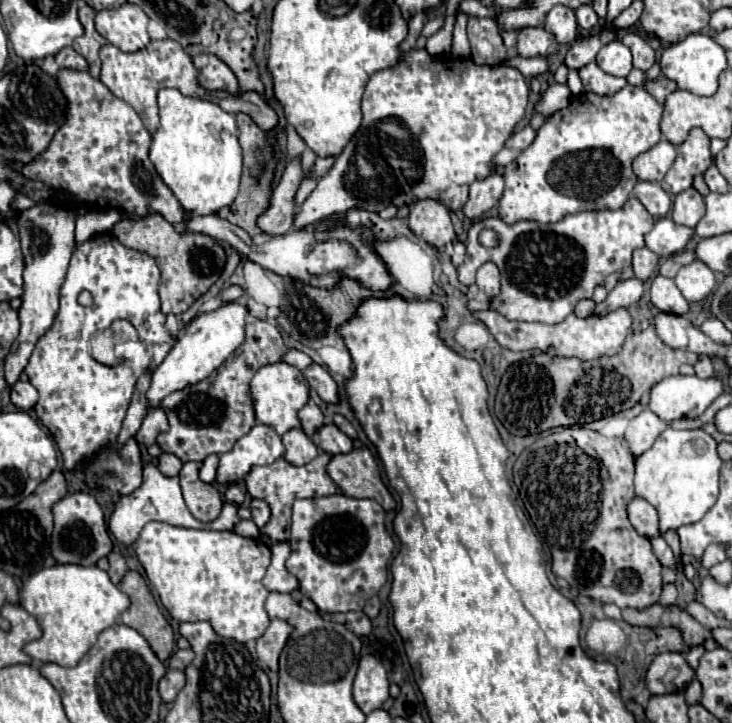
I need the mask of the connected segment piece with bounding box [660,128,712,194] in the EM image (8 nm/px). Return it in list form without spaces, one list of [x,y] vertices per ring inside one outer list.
[[[692,128],[686,142],[676,146],[676,150],[678,156],[660,182],[668,194],[680,194],[682,190],[690,188],[694,176],[706,172],[706,168],[712,164],[710,138],[700,128]]]

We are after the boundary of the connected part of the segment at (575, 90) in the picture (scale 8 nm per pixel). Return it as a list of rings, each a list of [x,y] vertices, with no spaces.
[[[578,70],[569,71],[567,85],[573,96],[580,96],[580,94],[584,93],[584,87],[579,77]]]

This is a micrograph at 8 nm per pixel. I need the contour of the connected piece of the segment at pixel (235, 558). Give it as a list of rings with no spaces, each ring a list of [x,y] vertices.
[[[148,522],[134,542],[134,550],[174,620],[206,620],[220,636],[238,642],[256,640],[268,628],[270,618],[264,610],[268,590],[262,586],[262,578],[270,566],[270,548],[260,538],[244,538],[228,530],[194,530]]]

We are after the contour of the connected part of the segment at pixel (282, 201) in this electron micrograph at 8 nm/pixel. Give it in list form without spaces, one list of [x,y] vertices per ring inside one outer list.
[[[296,156],[288,160],[284,174],[280,178],[280,184],[274,190],[270,208],[258,218],[258,226],[268,234],[286,234],[294,226],[296,216],[296,204],[294,196],[300,188],[300,182],[306,178],[306,170],[302,166],[302,158]]]

